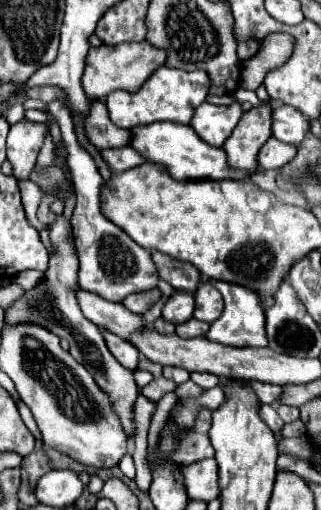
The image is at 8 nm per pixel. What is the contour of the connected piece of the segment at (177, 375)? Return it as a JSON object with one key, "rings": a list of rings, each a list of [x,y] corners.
{"rings":[[[164,368],[164,378],[172,380],[176,386],[180,386],[182,382],[186,382],[190,378],[190,374],[182,368]]]}

